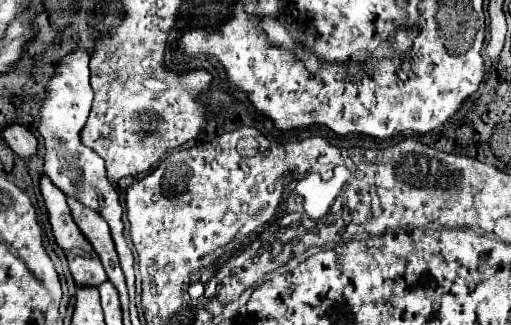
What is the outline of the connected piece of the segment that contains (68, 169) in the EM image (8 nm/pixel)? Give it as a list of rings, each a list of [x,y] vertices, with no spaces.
[[[77,47],[53,65],[53,73],[45,85],[45,99],[39,109],[41,119],[37,125],[37,131],[43,137],[43,145],[45,145],[43,171],[63,193],[71,193],[87,207],[97,209],[103,215],[103,219],[109,223],[111,235],[115,241],[115,249],[119,253],[121,269],[127,277],[129,293],[131,293],[131,297],[135,297],[133,295],[135,293],[133,251],[123,235],[123,221],[121,221],[123,207],[119,203],[119,195],[117,195],[115,187],[109,183],[109,179],[105,177],[103,159],[79,141],[79,131],[83,129],[83,125],[87,121],[91,101],[93,101],[93,89],[89,85],[89,53],[87,53],[87,49]]]

